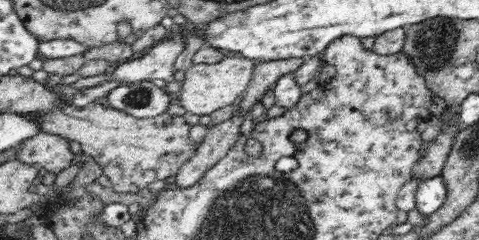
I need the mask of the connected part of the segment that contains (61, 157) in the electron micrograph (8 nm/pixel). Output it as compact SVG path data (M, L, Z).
M37 133L16 147L16 158L57 175L71 166L75 154L69 149L71 140L56 134Z

